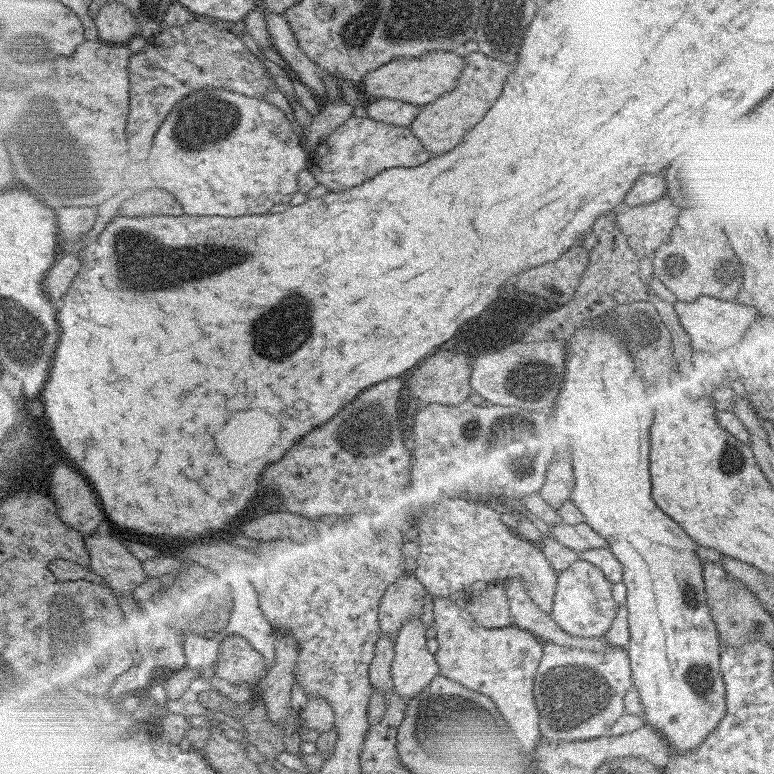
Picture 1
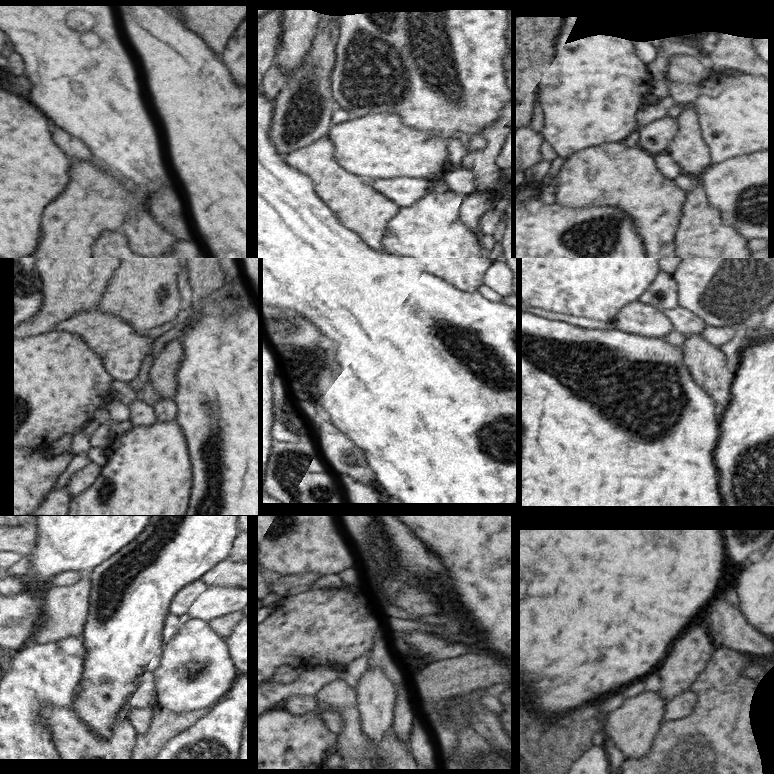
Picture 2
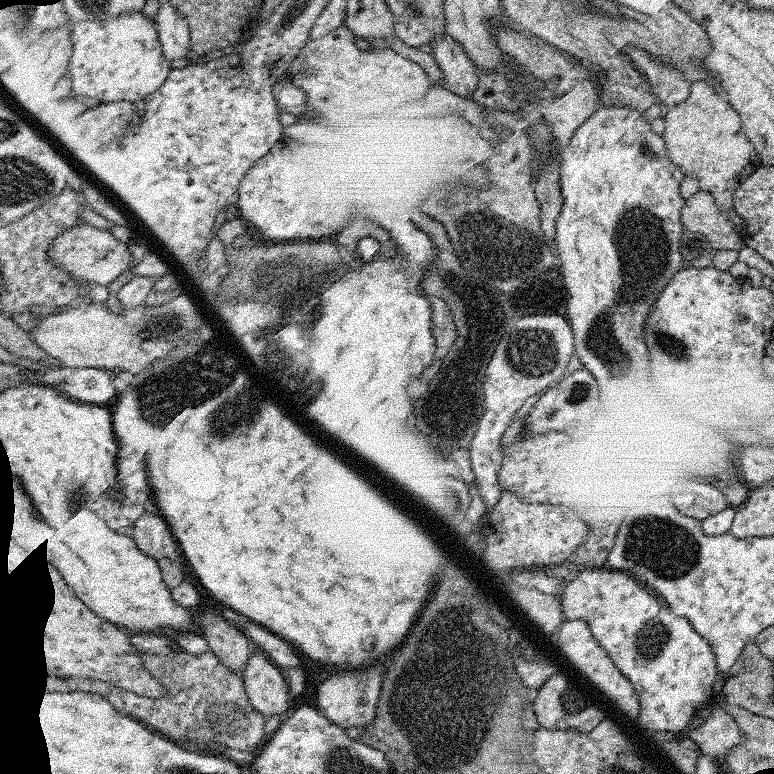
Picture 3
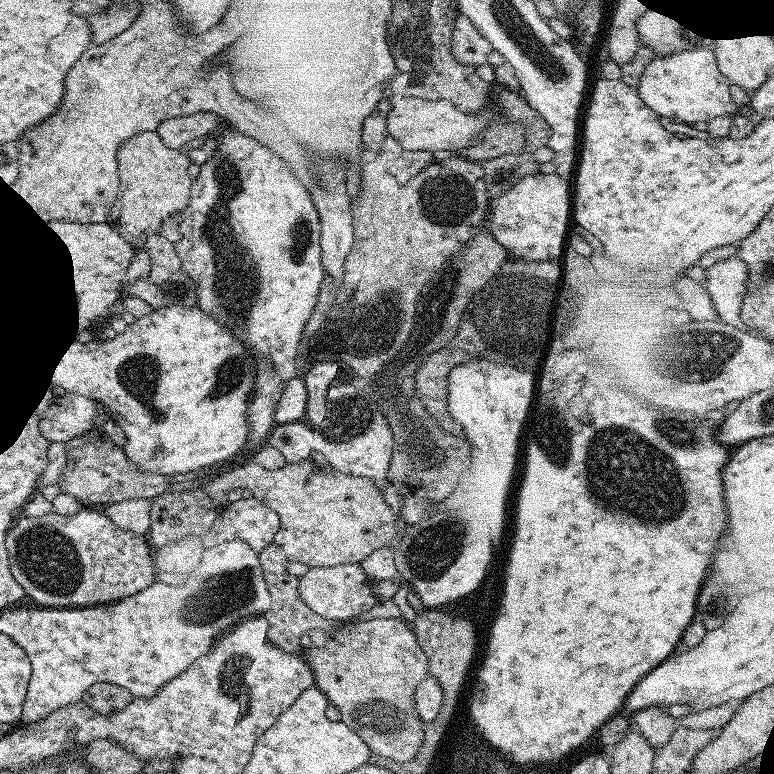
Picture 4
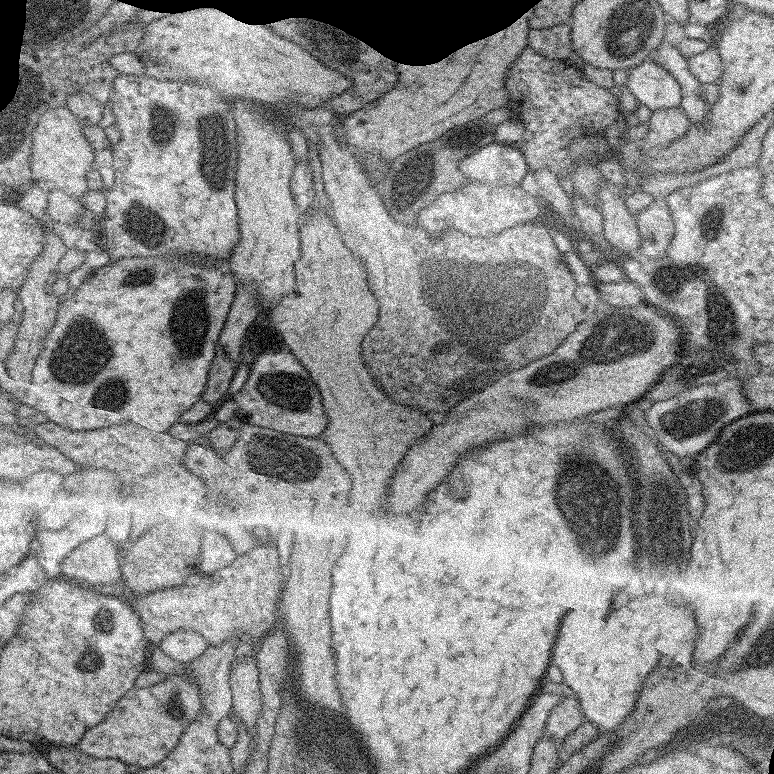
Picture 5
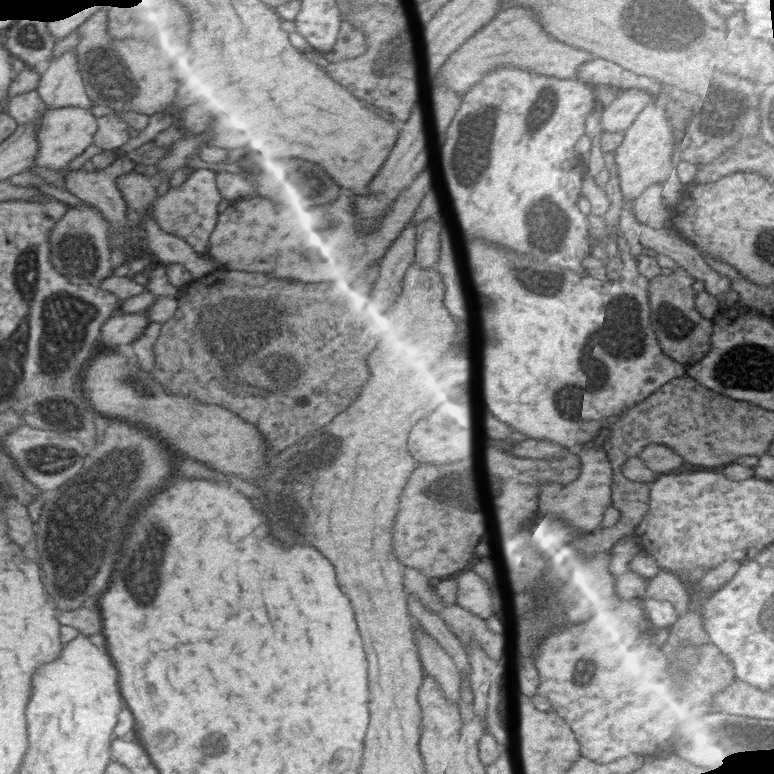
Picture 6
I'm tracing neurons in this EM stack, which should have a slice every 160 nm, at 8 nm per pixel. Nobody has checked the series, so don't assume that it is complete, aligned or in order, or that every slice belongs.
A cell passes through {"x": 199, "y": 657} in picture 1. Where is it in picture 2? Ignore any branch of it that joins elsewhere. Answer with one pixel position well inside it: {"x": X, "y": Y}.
{"x": 592, "y": 768}

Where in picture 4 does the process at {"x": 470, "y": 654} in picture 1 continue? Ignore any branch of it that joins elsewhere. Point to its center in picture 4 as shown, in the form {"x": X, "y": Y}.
{"x": 297, "y": 759}

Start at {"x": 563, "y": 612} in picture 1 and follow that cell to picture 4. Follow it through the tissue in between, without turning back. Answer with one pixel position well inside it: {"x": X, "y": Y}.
{"x": 139, "y": 643}

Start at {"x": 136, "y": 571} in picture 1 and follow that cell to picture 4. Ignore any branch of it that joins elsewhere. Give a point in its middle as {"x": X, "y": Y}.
{"x": 632, "y": 758}

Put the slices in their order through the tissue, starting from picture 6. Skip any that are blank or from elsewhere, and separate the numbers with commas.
6, 5, 4, 3, 2, 1

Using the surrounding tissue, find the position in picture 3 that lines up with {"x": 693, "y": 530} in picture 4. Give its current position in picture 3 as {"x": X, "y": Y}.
{"x": 190, "y": 478}

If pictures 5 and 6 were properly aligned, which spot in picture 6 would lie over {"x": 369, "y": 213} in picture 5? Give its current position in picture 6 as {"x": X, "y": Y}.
{"x": 363, "y": 225}

